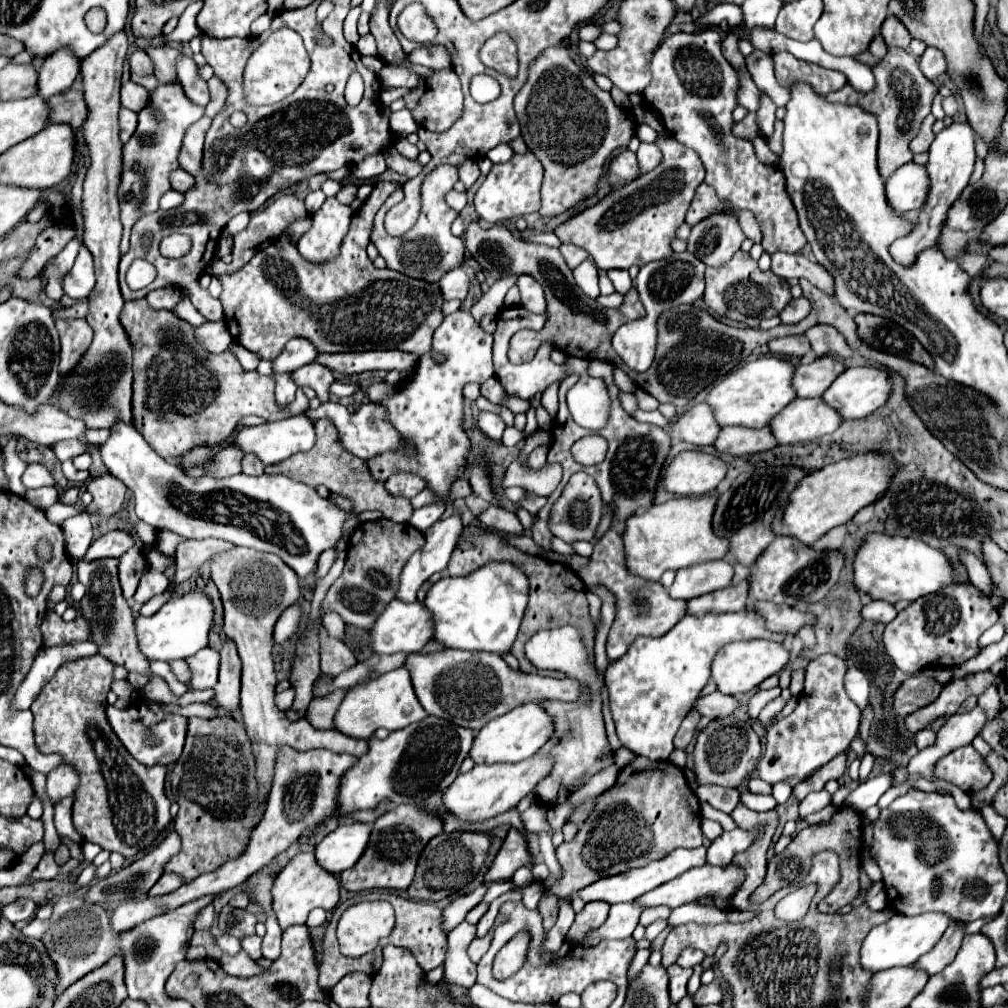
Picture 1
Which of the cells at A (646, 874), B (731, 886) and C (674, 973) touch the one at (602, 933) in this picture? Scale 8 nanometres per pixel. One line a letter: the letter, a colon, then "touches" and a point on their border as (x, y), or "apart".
A: touches (621, 902)
B: touches (638, 905)
C: apart

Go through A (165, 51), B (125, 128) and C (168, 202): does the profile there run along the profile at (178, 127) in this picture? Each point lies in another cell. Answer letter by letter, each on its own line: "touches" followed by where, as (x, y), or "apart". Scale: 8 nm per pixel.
A: touches (168, 81)
B: touches (135, 128)
C: touches (161, 196)

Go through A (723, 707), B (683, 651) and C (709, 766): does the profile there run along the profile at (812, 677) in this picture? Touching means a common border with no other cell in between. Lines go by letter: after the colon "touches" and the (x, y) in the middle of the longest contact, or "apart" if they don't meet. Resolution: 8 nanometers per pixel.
A: apart
B: apart
C: touches (759, 756)

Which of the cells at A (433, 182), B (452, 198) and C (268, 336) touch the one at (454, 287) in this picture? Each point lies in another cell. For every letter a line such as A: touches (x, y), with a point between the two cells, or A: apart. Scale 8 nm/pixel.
A: touches (447, 272)
B: apart
C: touches (439, 292)

